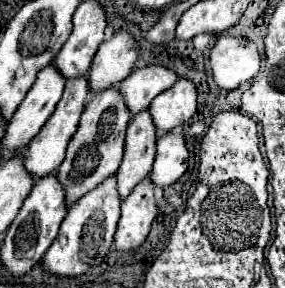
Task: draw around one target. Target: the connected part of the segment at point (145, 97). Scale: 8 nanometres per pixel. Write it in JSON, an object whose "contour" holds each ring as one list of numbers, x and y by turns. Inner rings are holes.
{"contour":[[140,65,118,85,118,91,130,111,130,117,148,109,150,101,158,93,170,89,176,79,178,75,162,65]]}

